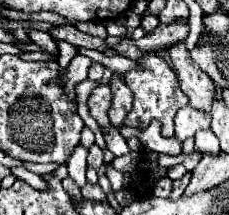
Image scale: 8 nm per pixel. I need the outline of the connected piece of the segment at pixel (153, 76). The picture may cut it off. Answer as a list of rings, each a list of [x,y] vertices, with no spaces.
[[[148,53],[142,59],[138,59],[138,69],[132,69],[132,71],[136,71],[136,73],[130,75],[130,71],[128,71],[124,75],[126,85],[134,93],[132,111],[126,115],[126,121],[124,121],[126,127],[144,129],[150,125],[152,119],[160,119],[162,121],[162,137],[172,137],[174,135],[174,115],[180,107],[184,107],[188,103],[186,95],[178,87],[178,79],[174,79],[174,71],[162,57],[158,57],[154,53]]]

